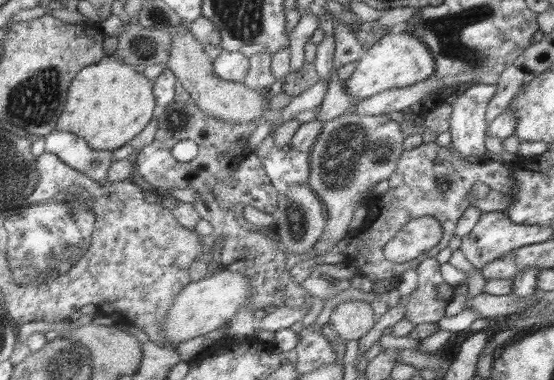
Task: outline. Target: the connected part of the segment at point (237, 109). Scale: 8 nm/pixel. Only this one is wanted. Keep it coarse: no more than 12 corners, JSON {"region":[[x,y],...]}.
{"region":[[190,33],[171,35],[165,67],[202,113],[250,123],[264,92],[224,81]]}

